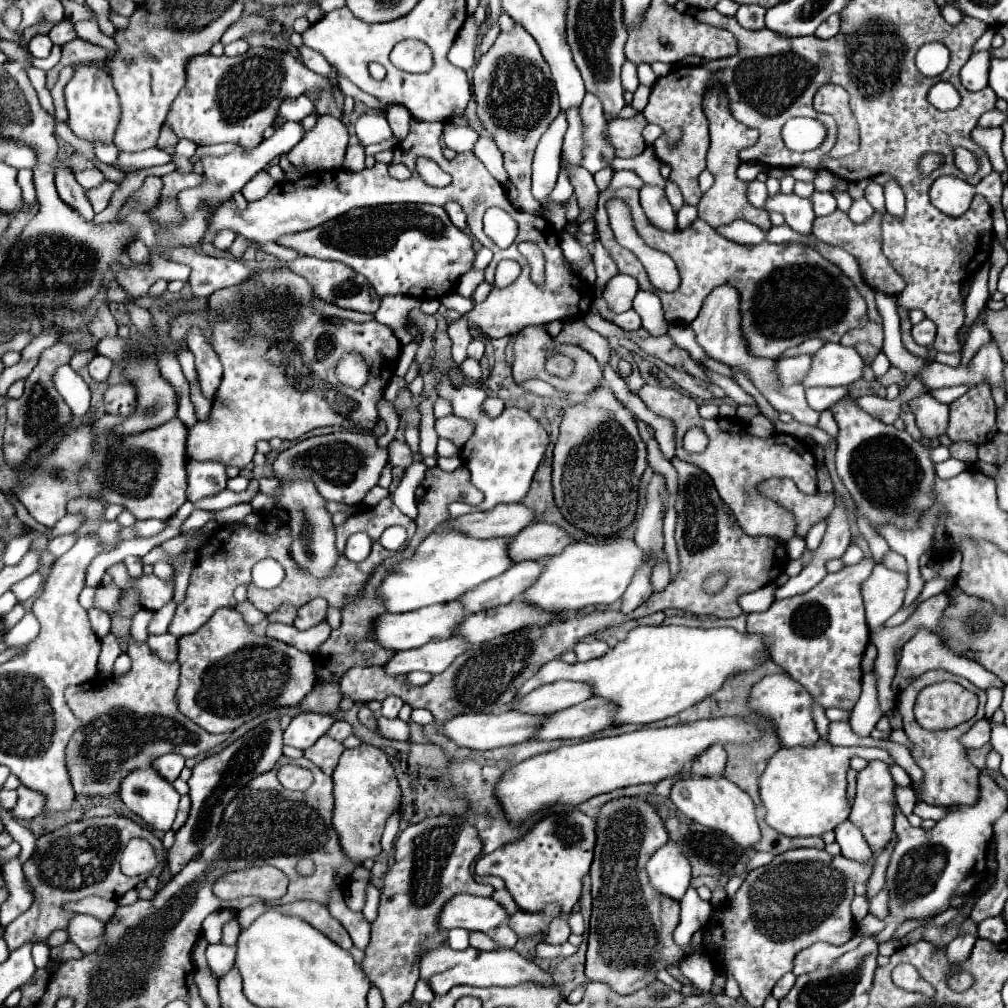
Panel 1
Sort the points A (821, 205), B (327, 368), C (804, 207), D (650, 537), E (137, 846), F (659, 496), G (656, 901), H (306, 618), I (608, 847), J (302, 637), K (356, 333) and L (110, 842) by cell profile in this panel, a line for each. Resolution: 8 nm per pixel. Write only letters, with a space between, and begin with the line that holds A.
A
B K
C
D F
E
G I
H
J
L

